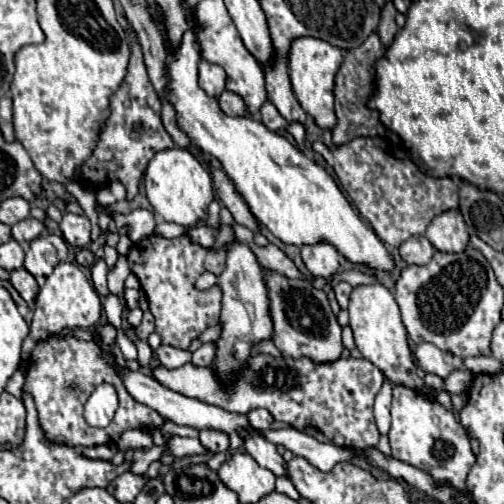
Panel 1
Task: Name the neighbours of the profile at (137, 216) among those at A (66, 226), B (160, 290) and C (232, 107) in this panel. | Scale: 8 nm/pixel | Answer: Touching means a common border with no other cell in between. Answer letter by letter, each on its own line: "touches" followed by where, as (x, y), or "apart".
A: apart
B: touches (144, 238)
C: apart

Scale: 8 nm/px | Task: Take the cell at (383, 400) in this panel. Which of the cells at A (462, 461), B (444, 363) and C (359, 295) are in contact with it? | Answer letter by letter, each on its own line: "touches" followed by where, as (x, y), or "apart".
A: touches (389, 409)
B: apart
C: touches (389, 380)

